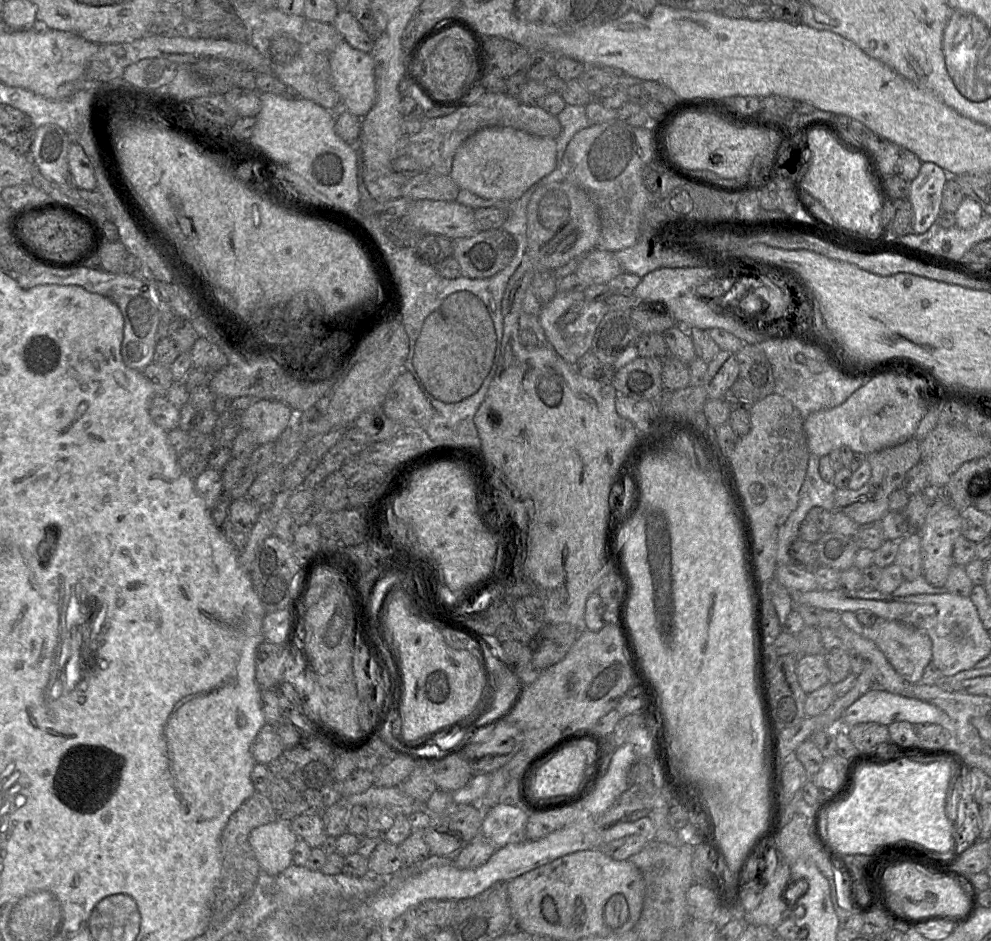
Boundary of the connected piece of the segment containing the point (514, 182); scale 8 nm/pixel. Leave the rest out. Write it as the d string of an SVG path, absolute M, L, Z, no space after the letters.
M506 126L485 127L457 149L450 177L460 189L487 199L515 200L556 167L556 140Z

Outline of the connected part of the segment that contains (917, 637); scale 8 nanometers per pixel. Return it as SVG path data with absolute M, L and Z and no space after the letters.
M878 618L874 626L867 628L866 636L875 641L895 671L907 682L921 682L925 668L932 662L932 641L925 631L898 621Z

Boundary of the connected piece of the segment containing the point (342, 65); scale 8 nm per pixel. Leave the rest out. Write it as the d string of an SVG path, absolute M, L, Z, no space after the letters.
M344 39L329 56L331 81L341 97L341 108L363 118L372 109L376 96L375 68L371 54L353 48Z

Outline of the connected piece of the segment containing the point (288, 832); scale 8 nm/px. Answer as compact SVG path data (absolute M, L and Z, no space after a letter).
M277 819L250 832L249 843L261 872L276 877L292 864L298 836L289 822Z

